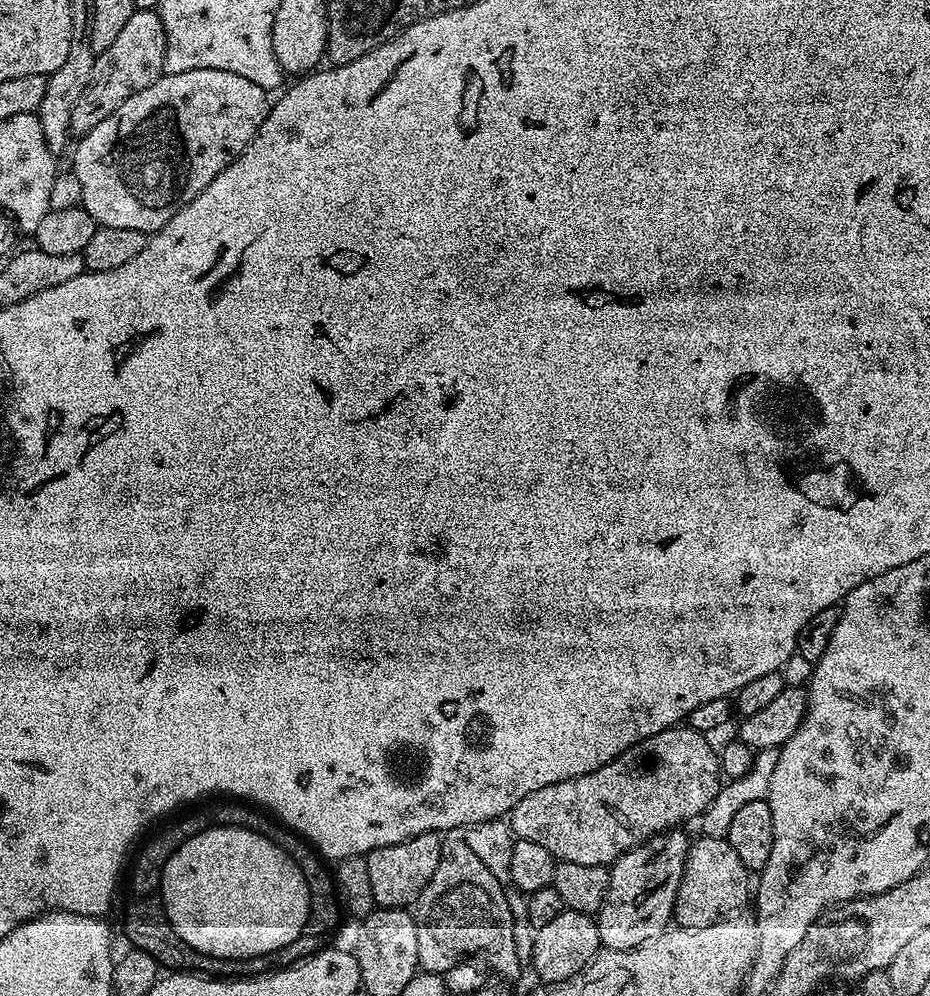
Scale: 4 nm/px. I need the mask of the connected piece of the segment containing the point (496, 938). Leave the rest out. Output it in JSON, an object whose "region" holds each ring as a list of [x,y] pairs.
{"region":[[[503,819],[489,820],[486,826],[467,824],[461,828],[449,828],[443,833],[442,839],[442,854],[446,859],[438,862],[438,872],[434,874],[434,878],[430,878],[414,905],[420,968],[425,972],[448,974],[451,968],[458,967],[463,960],[481,952],[485,962],[498,975],[505,976],[508,980],[514,979],[520,972],[520,963],[523,960],[525,963],[532,955],[534,930],[528,921],[528,901],[515,888],[510,878],[510,856],[514,843],[511,827]]]}

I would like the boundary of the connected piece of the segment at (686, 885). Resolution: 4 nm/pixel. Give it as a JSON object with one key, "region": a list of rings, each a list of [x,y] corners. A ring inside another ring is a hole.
{"region":[[[701,835],[700,840],[693,839],[688,846],[688,857],[684,863],[684,873],[682,882],[678,886],[676,895],[676,911],[674,920],[682,928],[709,928],[715,920],[721,919],[729,914],[735,913],[744,903],[750,900],[750,884],[748,888],[748,879],[750,873],[746,866],[738,858],[734,846],[730,846],[727,839],[719,840]]]}

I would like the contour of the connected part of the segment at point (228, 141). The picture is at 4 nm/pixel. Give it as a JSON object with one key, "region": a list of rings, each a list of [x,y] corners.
{"region":[[[186,70],[182,74],[159,76],[153,84],[146,86],[146,90],[138,90],[138,94],[126,98],[126,102],[122,102],[122,106],[118,106],[118,110],[114,110],[110,118],[102,118],[102,122],[98,122],[94,130],[79,137],[77,144],[80,145],[72,156],[70,171],[78,176],[79,185],[82,186],[81,205],[93,216],[97,225],[106,228],[122,226],[122,230],[138,230],[145,234],[159,232],[166,226],[166,222],[170,222],[170,218],[174,218],[174,214],[178,214],[182,206],[198,198],[198,194],[202,194],[202,190],[206,190],[206,186],[210,186],[210,182],[214,182],[214,178],[218,178],[218,174],[222,174],[226,166],[230,166],[243,154],[248,143],[258,134],[264,119],[268,117],[268,96],[269,93],[258,86],[258,82],[250,82],[250,78],[242,78],[242,74],[230,74],[226,70]]]}

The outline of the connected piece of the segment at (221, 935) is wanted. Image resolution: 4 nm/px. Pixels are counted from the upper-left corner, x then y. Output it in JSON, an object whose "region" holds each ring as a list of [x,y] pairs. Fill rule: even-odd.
{"region":[[[211,827],[182,842],[164,864],[163,872],[160,875],[158,896],[160,896],[158,897],[159,903],[163,907],[174,934],[178,934],[178,938],[182,938],[182,942],[186,942],[186,946],[191,948],[193,953],[200,955],[201,952],[202,955],[213,956],[216,960],[252,960],[255,956],[268,956],[271,952],[279,954],[282,946],[290,946],[290,942],[305,935],[308,927],[310,894],[302,870],[295,864],[291,856],[287,856],[274,841],[249,828]]]}

